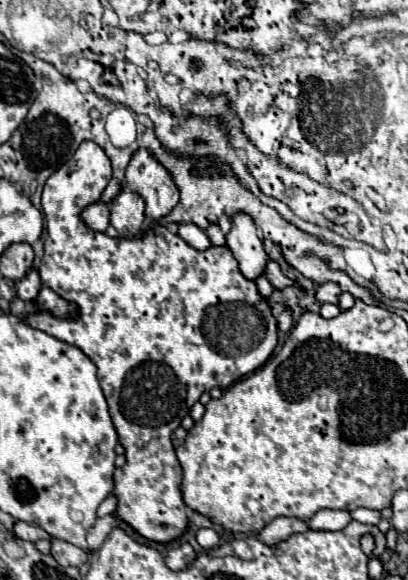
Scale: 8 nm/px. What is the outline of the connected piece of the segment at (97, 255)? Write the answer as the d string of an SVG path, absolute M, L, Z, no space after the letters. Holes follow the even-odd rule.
M86 140L74 158L48 178L42 194L48 238L38 274L44 286L50 286L62 298L78 304L80 312L74 320L60 320L50 312L38 312L28 316L26 322L32 328L80 348L98 366L98 380L110 406L118 440L126 450L126 466L114 472L114 494L118 496L116 514L144 538L170 542L186 530L188 522L186 504L180 494L182 466L172 446L172 432L180 420L188 416L202 392L212 388L226 390L242 376L260 368L276 348L278 326L268 302L258 294L256 284L240 274L238 262L226 246L210 246L198 252L164 226L152 228L142 240L110 238L90 230L80 218L84 208L82 196L92 200L92 190L104 190L110 176L108 156L98 144ZM204 322L206 330L210 330L210 342L204 334Z

